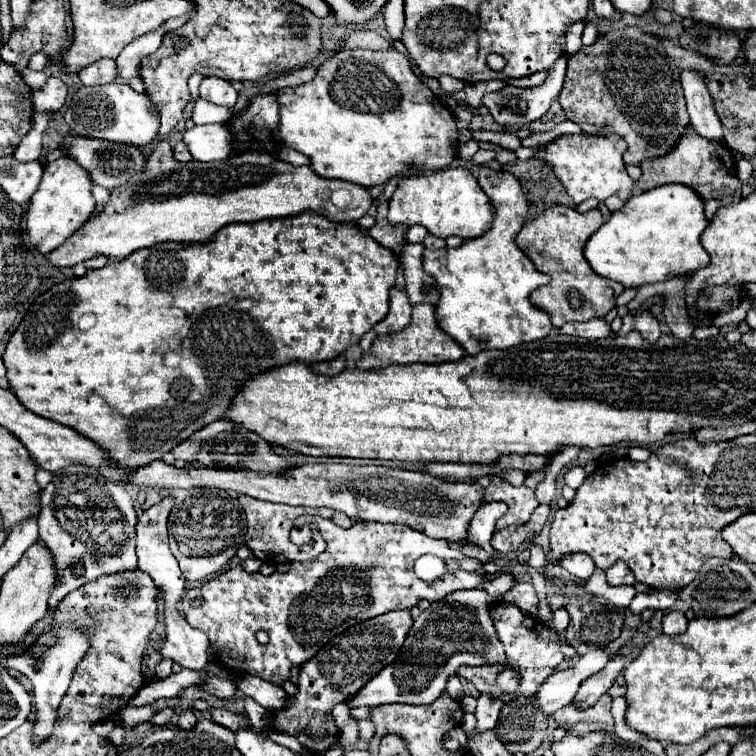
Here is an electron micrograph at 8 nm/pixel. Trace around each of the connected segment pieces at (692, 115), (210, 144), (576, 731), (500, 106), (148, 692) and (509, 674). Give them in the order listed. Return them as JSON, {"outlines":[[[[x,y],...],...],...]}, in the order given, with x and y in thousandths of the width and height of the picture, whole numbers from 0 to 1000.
{"outlines":[[[[917,91],[901,94],[901,112],[906,120],[909,147],[914,165],[922,171],[922,176],[938,187],[956,187],[956,171],[954,160],[943,144],[943,131],[935,120],[933,107],[927,99]]],[[[298,163],[284,165],[258,165],[242,176],[242,189],[255,205],[258,213],[290,213],[303,210],[313,200],[308,200],[308,181]]],[[[800,917],[779,938],[766,938],[761,930],[753,930],[750,935],[734,943],[734,954],[739,962],[750,967],[750,972],[761,975],[771,975],[790,967],[800,972],[813,972],[813,956],[808,946],[808,919]]],[[[739,75],[721,104],[718,112],[689,118],[689,115],[665,115],[663,120],[644,123],[639,128],[639,139],[647,144],[652,157],[668,168],[668,152],[679,152],[679,165],[689,168],[689,163],[705,163],[716,157],[729,134],[737,131],[745,107],[747,107],[747,75]]],[[[239,885],[239,890],[226,890],[218,898],[205,898],[181,917],[176,935],[197,933],[197,930],[202,930],[205,925],[213,925],[213,922],[237,922],[237,914],[242,909],[258,906],[266,898],[269,898],[269,888],[255,890],[250,885]]],[[[668,882],[660,893],[657,893],[657,909],[663,917],[681,917],[687,911],[687,903],[689,903],[689,893],[684,890],[684,885],[679,882]]]]}

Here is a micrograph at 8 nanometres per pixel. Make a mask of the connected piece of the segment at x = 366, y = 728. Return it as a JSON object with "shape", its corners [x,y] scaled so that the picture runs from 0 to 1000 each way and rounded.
{"shape":[[[488,951],[475,954],[475,975],[481,983],[488,983],[496,972],[496,959]]]}

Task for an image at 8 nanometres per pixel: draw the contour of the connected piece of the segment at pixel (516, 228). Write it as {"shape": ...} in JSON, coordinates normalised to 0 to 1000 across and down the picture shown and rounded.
{"shape":[[[636,221],[631,237],[634,237],[636,250],[649,263],[649,269],[660,271],[660,279],[655,282],[652,300],[639,313],[618,316],[612,324],[607,324],[602,329],[597,329],[597,327],[589,327],[589,329],[581,329],[581,332],[562,329],[562,335],[560,335],[560,343],[562,343],[560,353],[562,353],[565,361],[570,361],[578,369],[578,377],[581,377],[581,385],[583,385],[583,396],[578,401],[581,430],[610,459],[615,459],[615,464],[620,470],[631,470],[639,462],[636,454],[642,454],[644,462],[673,462],[673,459],[687,456],[687,454],[710,451],[710,448],[721,446],[731,433],[726,414],[721,414],[718,409],[708,406],[700,398],[702,385],[726,374],[729,366],[710,358],[708,351],[702,348],[702,343],[681,321],[681,313],[689,306],[689,300],[697,290],[697,279],[700,279],[700,269],[694,263],[692,250],[689,250],[689,239],[673,226],[655,226],[649,221]]]}

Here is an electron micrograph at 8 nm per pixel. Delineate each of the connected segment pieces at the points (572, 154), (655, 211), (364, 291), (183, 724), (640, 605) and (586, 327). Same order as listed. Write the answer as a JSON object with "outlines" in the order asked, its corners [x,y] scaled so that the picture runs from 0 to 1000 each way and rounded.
{"outlines":[[[[800,168],[800,176],[779,179],[779,176],[766,176],[766,179],[742,179],[734,187],[724,189],[721,194],[708,200],[708,208],[721,213],[734,234],[747,245],[753,261],[766,271],[779,261],[787,261],[792,266],[800,266],[808,258],[819,258],[824,266],[829,266],[837,255],[837,237],[827,226],[824,216],[824,200],[827,200],[827,187],[811,176],[811,171]]],[[[898,242],[874,245],[837,258],[824,276],[813,279],[808,290],[779,313],[774,343],[795,366],[819,372],[827,380],[880,372],[890,364],[917,361],[938,351],[938,335],[925,319],[935,300],[933,266],[919,250]]],[[[401,279],[396,284],[388,284],[388,287],[377,287],[377,290],[348,290],[348,292],[340,292],[340,295],[308,295],[308,298],[300,298],[300,306],[287,306],[287,311],[279,316],[279,319],[271,319],[271,321],[263,321],[263,327],[253,327],[253,321],[229,321],[229,319],[218,319],[218,321],[208,321],[202,327],[192,327],[187,332],[179,332],[173,335],[168,343],[163,345],[147,345],[142,348],[139,353],[134,356],[123,356],[123,358],[115,358],[110,366],[94,366],[83,374],[75,374],[70,377],[65,385],[60,385],[57,390],[52,390],[44,403],[38,406],[36,417],[30,419],[28,430],[22,433],[22,438],[17,440],[17,446],[12,448],[9,454],[9,462],[4,467],[4,478],[7,478],[7,485],[9,485],[9,501],[12,501],[12,509],[17,515],[17,520],[22,522],[22,528],[44,546],[60,552],[60,554],[67,554],[67,557],[75,557],[81,562],[89,562],[94,567],[99,567],[102,573],[118,578],[120,583],[126,583],[128,589],[134,589],[136,594],[144,594],[147,597],[147,604],[149,610],[155,610],[155,615],[165,615],[165,620],[179,620],[181,615],[194,615],[197,610],[205,610],[205,607],[213,607],[218,599],[224,599],[229,591],[234,591],[237,586],[247,583],[258,570],[269,567],[271,562],[282,560],[282,557],[290,557],[290,554],[298,554],[300,549],[300,541],[306,538],[303,533],[311,528],[311,522],[319,517],[319,507],[329,504],[332,499],[343,496],[343,493],[351,493],[351,491],[361,491],[364,485],[372,485],[372,483],[380,483],[380,480],[388,480],[388,478],[398,478],[398,480],[427,480],[427,478],[440,478],[443,472],[448,472],[451,467],[456,467],[456,462],[462,462],[464,456],[472,456],[478,451],[478,446],[493,435],[496,427],[501,427],[512,411],[515,411],[515,382],[522,377],[522,369],[525,369],[525,353],[528,353],[528,345],[525,340],[520,337],[517,329],[507,327],[507,324],[499,324],[499,319],[493,319],[472,295],[443,295],[443,292],[435,292],[430,287],[425,287],[422,282],[414,282],[414,279]]],[[[255,935],[242,938],[239,946],[237,946],[237,954],[234,954],[234,962],[239,962],[239,964],[253,964],[253,962],[258,962],[258,956],[261,956],[258,938],[255,938]]],[[[843,784],[843,787],[837,790],[835,800],[832,800],[832,808],[848,811],[848,808],[853,808],[853,806],[858,806],[858,787],[856,787],[856,784]]],[[[779,422],[771,427],[747,427],[739,438],[750,443],[774,446],[774,448],[798,448],[798,446],[806,446],[808,433],[800,422]]]]}

